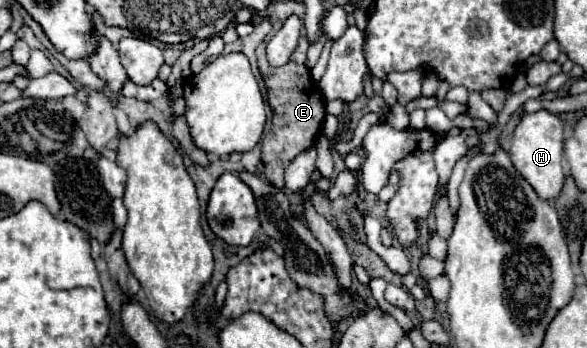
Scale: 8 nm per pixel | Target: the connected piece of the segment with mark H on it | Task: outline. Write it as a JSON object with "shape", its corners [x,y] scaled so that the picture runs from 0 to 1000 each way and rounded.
{"shape":[[[930,316],[896,328],[889,351],[879,362],[872,414],[869,414],[869,460],[879,489],[893,506],[893,517],[920,557],[927,575],[944,575],[961,529],[961,356],[954,333],[937,328]]]}

